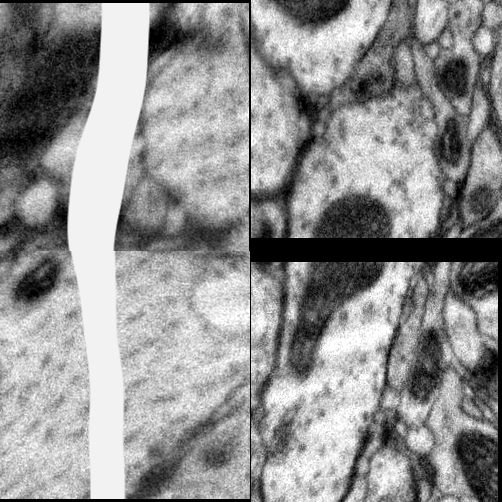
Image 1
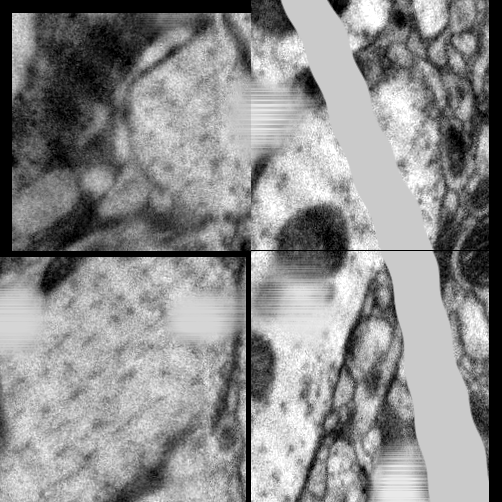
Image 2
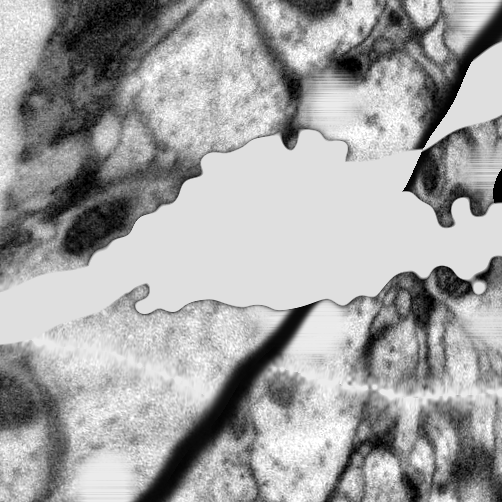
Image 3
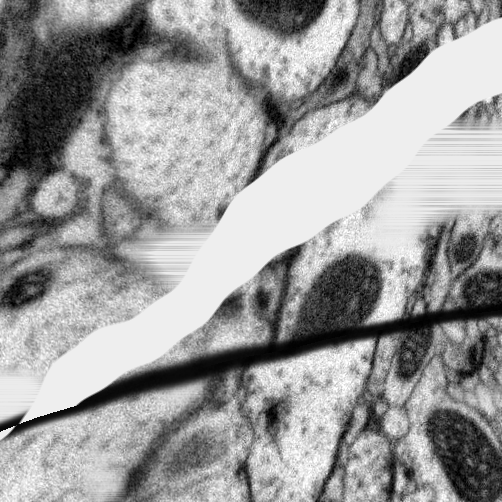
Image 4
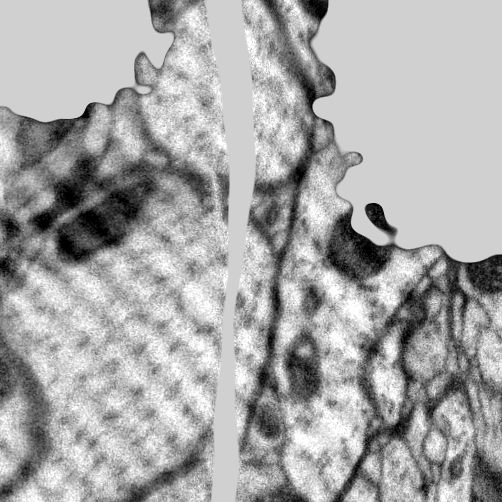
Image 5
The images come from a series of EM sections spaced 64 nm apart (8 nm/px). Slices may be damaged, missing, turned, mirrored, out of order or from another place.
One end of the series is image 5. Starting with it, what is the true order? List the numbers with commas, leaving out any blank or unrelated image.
5, 3, 2, 1, 4

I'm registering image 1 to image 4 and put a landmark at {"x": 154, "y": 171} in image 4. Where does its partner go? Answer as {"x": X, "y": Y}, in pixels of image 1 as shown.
{"x": 175, "y": 173}

